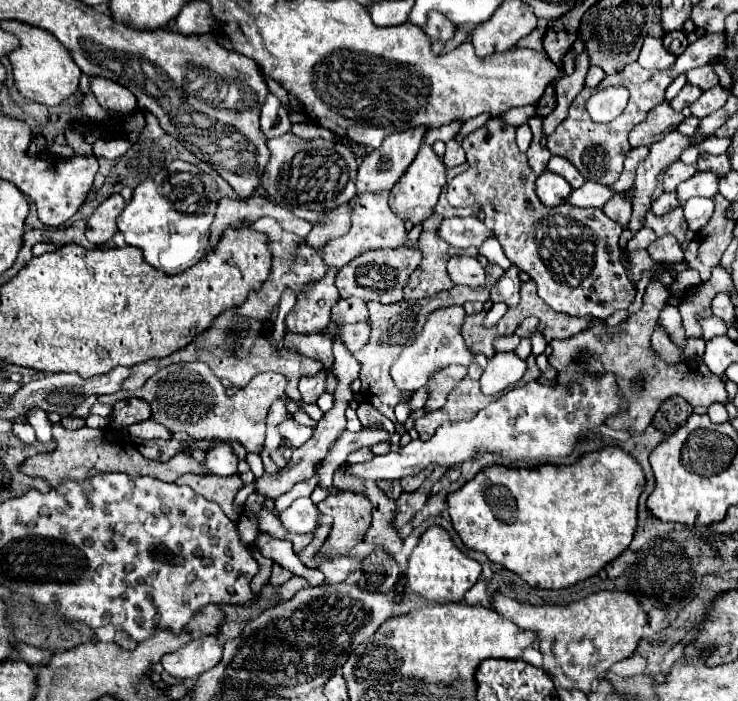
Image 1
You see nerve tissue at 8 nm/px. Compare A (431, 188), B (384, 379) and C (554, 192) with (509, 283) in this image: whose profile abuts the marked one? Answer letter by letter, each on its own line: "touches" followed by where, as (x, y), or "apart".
A: apart
B: touches (495, 284)
C: apart

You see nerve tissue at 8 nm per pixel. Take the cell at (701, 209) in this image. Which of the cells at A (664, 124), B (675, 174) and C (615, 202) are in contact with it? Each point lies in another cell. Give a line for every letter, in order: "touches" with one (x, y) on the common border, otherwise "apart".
A: apart
B: apart
C: apart

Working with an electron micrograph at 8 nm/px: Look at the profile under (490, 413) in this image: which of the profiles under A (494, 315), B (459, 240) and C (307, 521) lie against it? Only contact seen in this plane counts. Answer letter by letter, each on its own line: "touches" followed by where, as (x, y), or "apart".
A: apart
B: apart
C: apart

